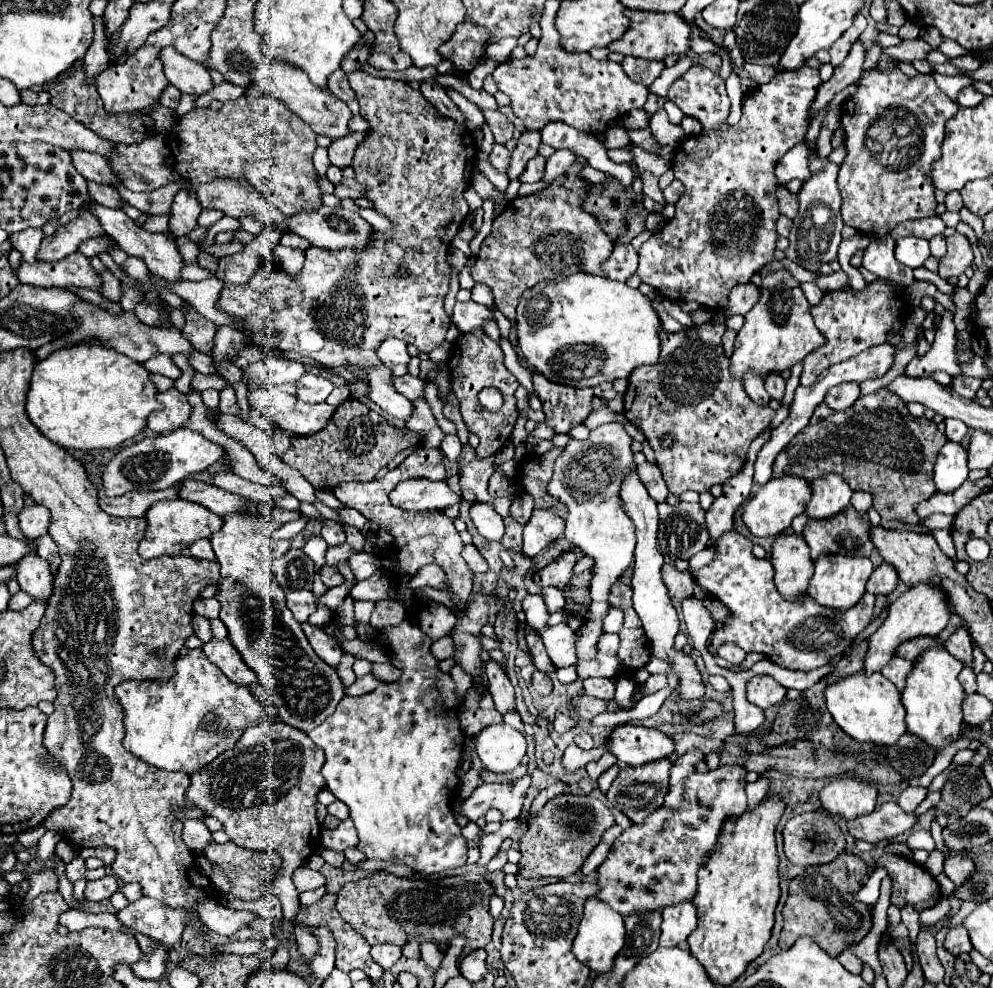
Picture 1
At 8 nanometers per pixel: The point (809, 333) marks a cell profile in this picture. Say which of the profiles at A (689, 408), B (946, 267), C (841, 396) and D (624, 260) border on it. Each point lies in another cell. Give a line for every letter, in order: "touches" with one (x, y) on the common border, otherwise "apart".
A: touches (732, 372)
B: apart
C: apart
D: apart

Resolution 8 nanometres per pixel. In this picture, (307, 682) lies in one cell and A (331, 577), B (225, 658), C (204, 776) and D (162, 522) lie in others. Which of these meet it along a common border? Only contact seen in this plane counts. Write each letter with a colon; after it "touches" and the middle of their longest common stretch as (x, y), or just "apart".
A: apart
B: touches (242, 659)
C: touches (293, 726)
D: touches (219, 529)

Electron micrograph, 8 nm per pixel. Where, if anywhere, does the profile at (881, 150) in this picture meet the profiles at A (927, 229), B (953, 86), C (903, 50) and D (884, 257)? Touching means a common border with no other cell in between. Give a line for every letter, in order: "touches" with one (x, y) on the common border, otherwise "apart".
A: touches (910, 220)
B: touches (941, 89)
C: touches (886, 67)
D: touches (880, 235)

